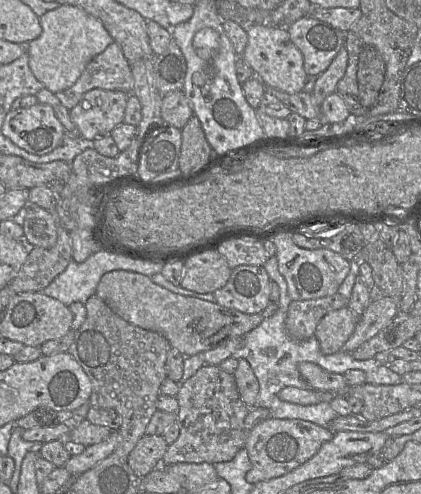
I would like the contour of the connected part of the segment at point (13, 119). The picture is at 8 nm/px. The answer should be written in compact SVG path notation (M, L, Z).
M49 104L11 109L2 123L2 133L18 147L36 155L52 152L63 143L66 130Z

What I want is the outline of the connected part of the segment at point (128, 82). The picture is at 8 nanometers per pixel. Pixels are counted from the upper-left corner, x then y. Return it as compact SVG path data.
M115 41L88 63L71 87L55 94L61 103L71 110L86 92L95 88L132 93L131 64Z

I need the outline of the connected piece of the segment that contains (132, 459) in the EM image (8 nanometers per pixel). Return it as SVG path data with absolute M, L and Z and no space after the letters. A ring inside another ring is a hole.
M144 435L128 455L127 463L134 474L144 478L159 467L168 444L160 435Z

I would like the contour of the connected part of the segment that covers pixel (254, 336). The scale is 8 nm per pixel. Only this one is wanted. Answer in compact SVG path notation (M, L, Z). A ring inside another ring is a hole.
M287 284L280 292L279 307L270 317L264 318L259 326L244 335L245 345L236 350L231 357L246 359L259 383L257 406L267 408L271 412L270 418L278 419L301 419L312 422L322 427L329 427L330 423L339 416L327 402L314 405L298 405L281 400L279 392L286 387L299 389L312 389L301 376L298 366L302 362L317 364L327 372L344 375L349 370L362 370L366 374L366 383L375 385L397 385L403 382L402 376L393 372L388 364L372 358L370 360L356 360L351 353L340 351L331 355L324 355L315 336L306 340L294 340L287 333L285 327L288 307L290 305Z

